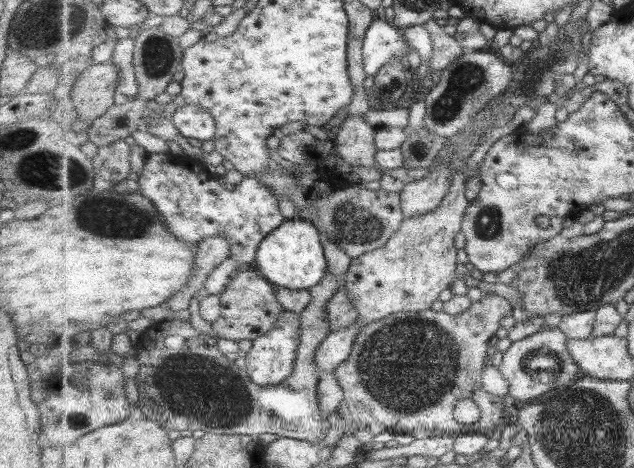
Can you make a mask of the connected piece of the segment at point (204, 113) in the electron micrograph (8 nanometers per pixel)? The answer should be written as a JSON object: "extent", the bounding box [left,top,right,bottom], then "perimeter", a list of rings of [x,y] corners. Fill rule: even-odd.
{"extent":[172,104,218,141],"perimeter":[[[198,104],[179,107],[172,120],[177,130],[187,140],[207,141],[215,138],[218,127],[213,113]]]}

